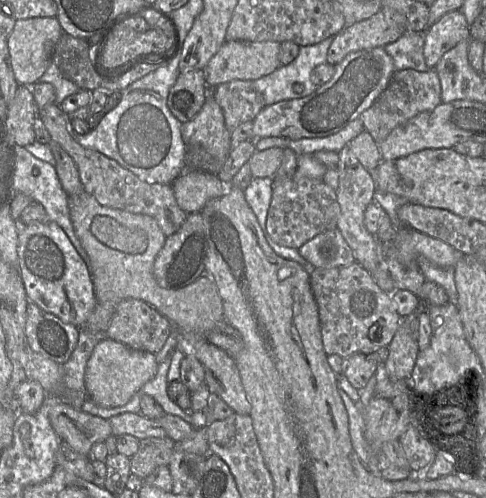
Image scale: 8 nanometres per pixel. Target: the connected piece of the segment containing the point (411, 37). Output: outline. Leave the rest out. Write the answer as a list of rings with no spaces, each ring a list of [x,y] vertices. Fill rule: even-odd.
[[[405,32],[396,41],[384,46],[392,58],[395,71],[413,69],[420,72],[430,70],[423,56],[425,32]]]

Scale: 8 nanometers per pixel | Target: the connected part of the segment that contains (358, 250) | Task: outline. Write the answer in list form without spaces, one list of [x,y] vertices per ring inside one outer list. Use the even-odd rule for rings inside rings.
[[[348,145],[344,146],[338,155],[339,185],[336,193],[340,205],[340,214],[337,220],[337,229],[352,249],[355,262],[368,272],[372,272],[377,269],[380,263],[379,245],[375,235],[371,234],[364,225],[364,214],[367,206],[375,201],[376,183],[374,175],[358,161]]]

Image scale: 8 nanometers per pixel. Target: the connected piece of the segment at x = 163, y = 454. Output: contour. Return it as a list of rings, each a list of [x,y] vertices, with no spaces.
[[[168,436],[139,441],[137,452],[130,458],[130,472],[143,480],[159,466],[169,466],[175,442]]]

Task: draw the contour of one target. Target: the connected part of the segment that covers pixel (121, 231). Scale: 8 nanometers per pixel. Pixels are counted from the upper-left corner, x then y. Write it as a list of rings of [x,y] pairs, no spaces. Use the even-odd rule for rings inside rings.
[[[85,191],[68,196],[68,204],[75,234],[90,260],[90,274],[96,297],[93,312],[84,327],[79,328],[92,333],[105,333],[117,304],[127,298],[142,300],[173,325],[201,335],[224,320],[221,296],[208,274],[180,289],[159,286],[153,275],[153,264],[167,237],[154,218],[102,206]]]

